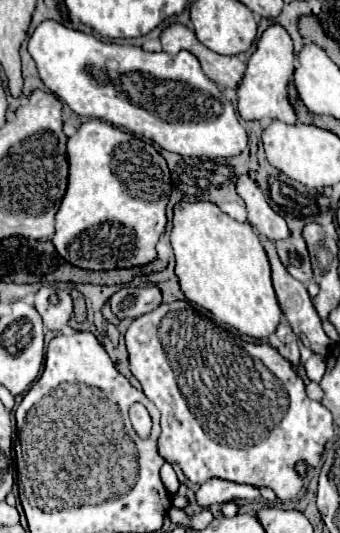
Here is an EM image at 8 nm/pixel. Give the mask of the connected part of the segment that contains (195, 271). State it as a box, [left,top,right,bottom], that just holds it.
[170,201,282,339]

